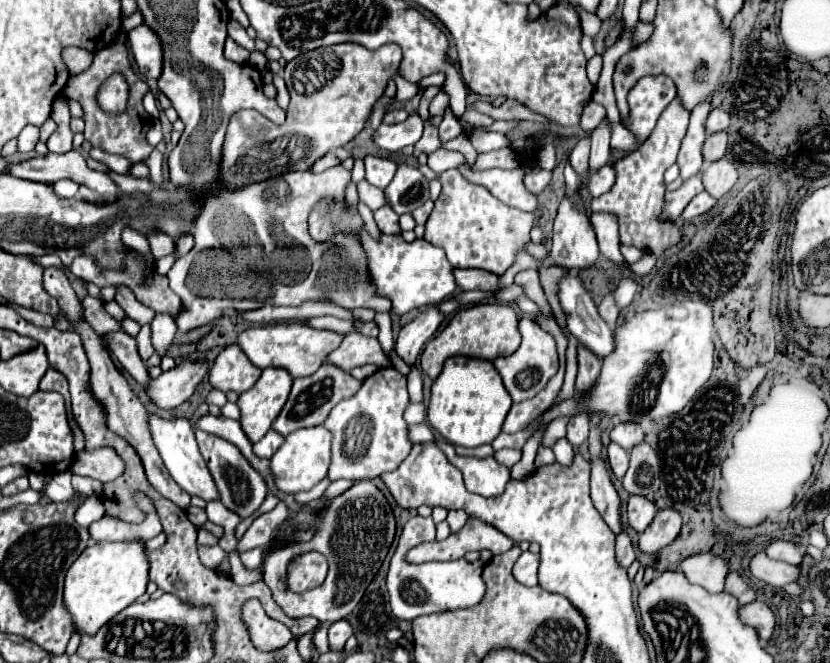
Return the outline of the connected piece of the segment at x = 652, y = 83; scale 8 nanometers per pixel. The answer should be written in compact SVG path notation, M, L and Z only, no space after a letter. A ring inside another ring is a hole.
M646 75L636 81L628 93L628 119L620 117L620 123L634 133L636 141L642 143L652 133L660 111L676 97L676 85L666 75Z

